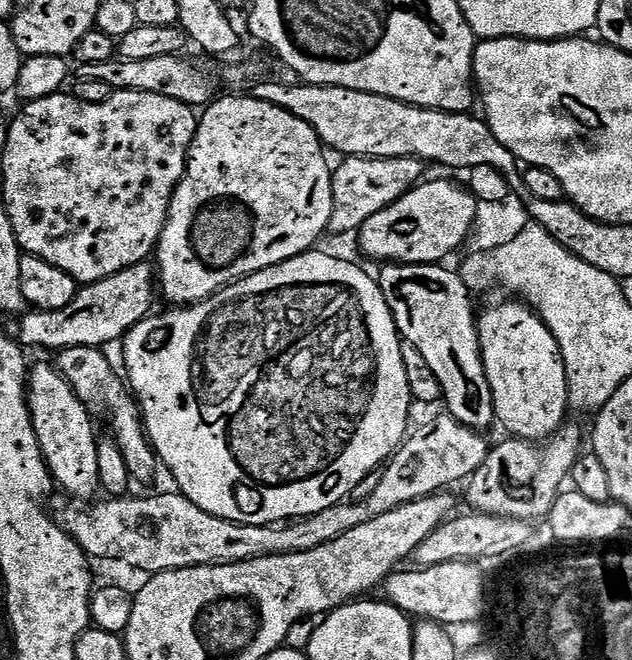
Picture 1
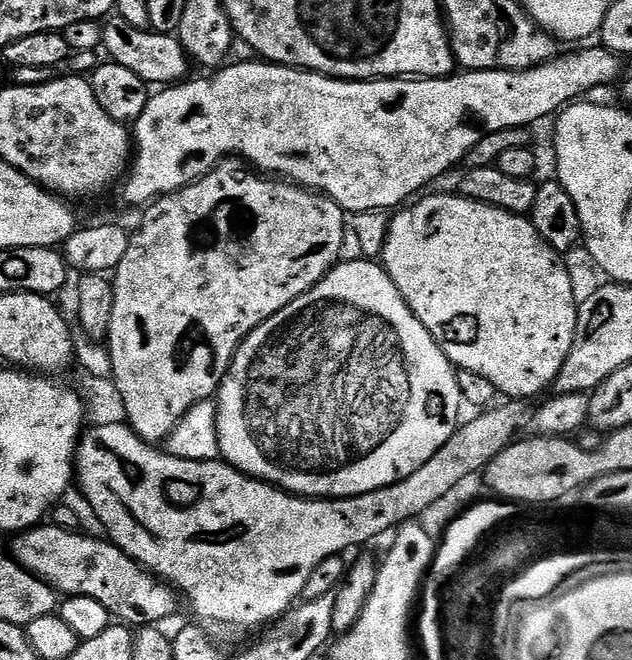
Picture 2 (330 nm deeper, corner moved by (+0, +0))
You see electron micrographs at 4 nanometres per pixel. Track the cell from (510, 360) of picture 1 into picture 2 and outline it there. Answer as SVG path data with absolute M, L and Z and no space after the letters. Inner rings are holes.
M455 191L452 192L436 192L433 196L421 195L415 202L401 207L393 215L397 216L389 222L388 233L384 236L384 260L382 259L384 273L388 275L394 286L398 286L398 294L402 294L406 306L410 306L418 322L426 326L433 342L444 351L446 358L453 366L461 372L478 374L486 378L486 382L494 385L501 397L524 402L527 396L536 396L539 392L546 388L551 389L555 385L556 375L562 370L562 362L566 362L566 354L570 354L570 346L574 342L578 299L570 284L570 277L564 267L563 259L541 238L538 230L534 230L528 216L515 216L513 212L471 200Z

